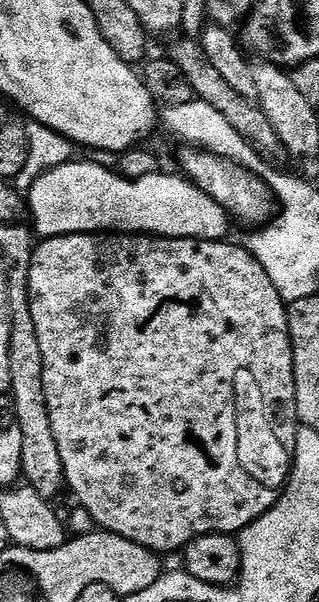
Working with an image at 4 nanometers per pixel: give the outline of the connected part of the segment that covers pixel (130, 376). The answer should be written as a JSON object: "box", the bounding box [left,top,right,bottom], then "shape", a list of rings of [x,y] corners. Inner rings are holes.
{"box":[29,232,299,552],"shape":[[[98,232],[98,233],[96,233],[96,234],[68,234],[68,235],[67,235],[67,236],[59,236],[59,237],[58,237],[58,238],[47,238],[47,239],[44,239],[44,240],[41,240],[41,241],[38,241],[38,242],[37,242],[37,243],[36,243],[36,245],[34,245],[34,248],[33,248],[33,259],[32,259],[32,260],[31,260],[31,272],[30,272],[30,273],[29,273],[29,302],[30,302],[30,304],[31,304],[31,317],[32,317],[32,318],[34,318],[34,320],[35,320],[35,332],[39,332],[39,349],[41,349],[41,351],[43,351],[43,388],[44,388],[44,389],[45,389],[45,395],[46,395],[46,396],[47,396],[47,408],[48,408],[48,409],[49,409],[49,411],[50,411],[50,412],[51,412],[51,428],[52,428],[52,430],[54,430],[54,432],[55,432],[55,441],[56,441],[56,442],[58,442],[58,444],[59,444],[59,456],[63,456],[63,468],[64,468],[64,469],[65,469],[65,485],[66,485],[66,487],[68,487],[68,489],[69,489],[69,490],[70,490],[70,491],[71,491],[71,490],[72,490],[72,489],[73,489],[73,494],[74,494],[74,496],[75,496],[75,497],[77,497],[77,498],[78,498],[78,500],[79,500],[79,501],[81,501],[81,502],[78,502],[78,503],[79,503],[79,506],[80,506],[80,509],[82,509],[82,510],[86,510],[86,511],[87,511],[87,513],[88,513],[88,514],[89,514],[89,515],[91,515],[91,516],[92,516],[92,517],[93,517],[93,520],[94,520],[94,523],[96,523],[96,525],[97,525],[97,526],[98,526],[98,527],[100,527],[100,529],[103,529],[103,530],[107,530],[107,531],[109,531],[109,533],[111,533],[111,534],[118,534],[118,535],[119,535],[119,536],[123,536],[123,537],[124,537],[124,538],[126,538],[126,539],[127,539],[127,540],[131,540],[131,541],[132,541],[132,542],[134,542],[134,543],[135,543],[135,544],[143,544],[143,548],[147,548],[147,549],[148,549],[148,550],[156,550],[156,551],[158,551],[158,552],[164,552],[164,550],[177,550],[177,552],[181,552],[181,551],[184,551],[184,548],[185,548],[185,546],[186,546],[186,545],[187,545],[187,543],[188,543],[188,542],[190,542],[190,540],[192,540],[192,539],[193,539],[193,538],[197,538],[197,537],[199,537],[199,535],[200,535],[200,534],[231,534],[231,535],[236,535],[236,534],[237,534],[237,533],[238,533],[238,532],[240,532],[240,530],[242,530],[242,528],[244,528],[244,526],[249,526],[249,525],[251,525],[251,524],[252,524],[252,522],[254,522],[254,520],[256,520],[256,519],[257,519],[257,518],[258,518],[258,517],[259,517],[259,516],[263,516],[263,515],[264,515],[264,514],[266,514],[266,513],[267,513],[267,511],[269,511],[269,510],[270,510],[270,509],[271,509],[271,507],[272,507],[272,506],[273,506],[273,505],[274,505],[274,504],[275,504],[275,503],[276,503],[276,502],[277,502],[277,500],[278,500],[278,498],[280,498],[280,497],[281,497],[281,492],[282,492],[282,487],[284,487],[284,485],[285,485],[285,483],[286,483],[286,482],[288,482],[288,481],[289,481],[289,472],[290,472],[290,469],[291,469],[291,467],[292,467],[292,465],[293,465],[293,451],[294,451],[294,450],[296,450],[296,449],[297,449],[297,432],[298,432],[298,429],[299,429],[299,419],[298,419],[298,416],[297,416],[297,401],[296,401],[296,400],[295,400],[295,376],[294,376],[294,375],[293,375],[293,345],[292,345],[292,344],[291,344],[291,340],[290,340],[290,339],[289,339],[289,311],[288,311],[288,309],[287,309],[287,304],[286,304],[286,303],[285,303],[285,301],[283,301],[283,300],[282,300],[282,299],[281,299],[281,297],[280,297],[280,296],[279,296],[279,292],[275,292],[275,284],[271,284],[271,276],[267,276],[267,272],[263,272],[263,264],[259,264],[259,260],[255,260],[255,256],[254,256],[254,255],[253,255],[253,254],[250,254],[250,253],[249,253],[249,251],[248,251],[248,249],[246,249],[246,247],[245,247],[245,246],[244,246],[244,245],[241,245],[241,246],[232,246],[232,244],[231,244],[231,243],[232,243],[232,241],[229,241],[229,240],[222,240],[222,241],[220,241],[220,242],[200,242],[200,241],[199,241],[199,239],[198,239],[198,238],[159,238],[159,237],[156,237],[156,236],[138,236],[138,235],[136,235],[136,234],[127,234],[127,233],[124,233],[124,232]]]}

